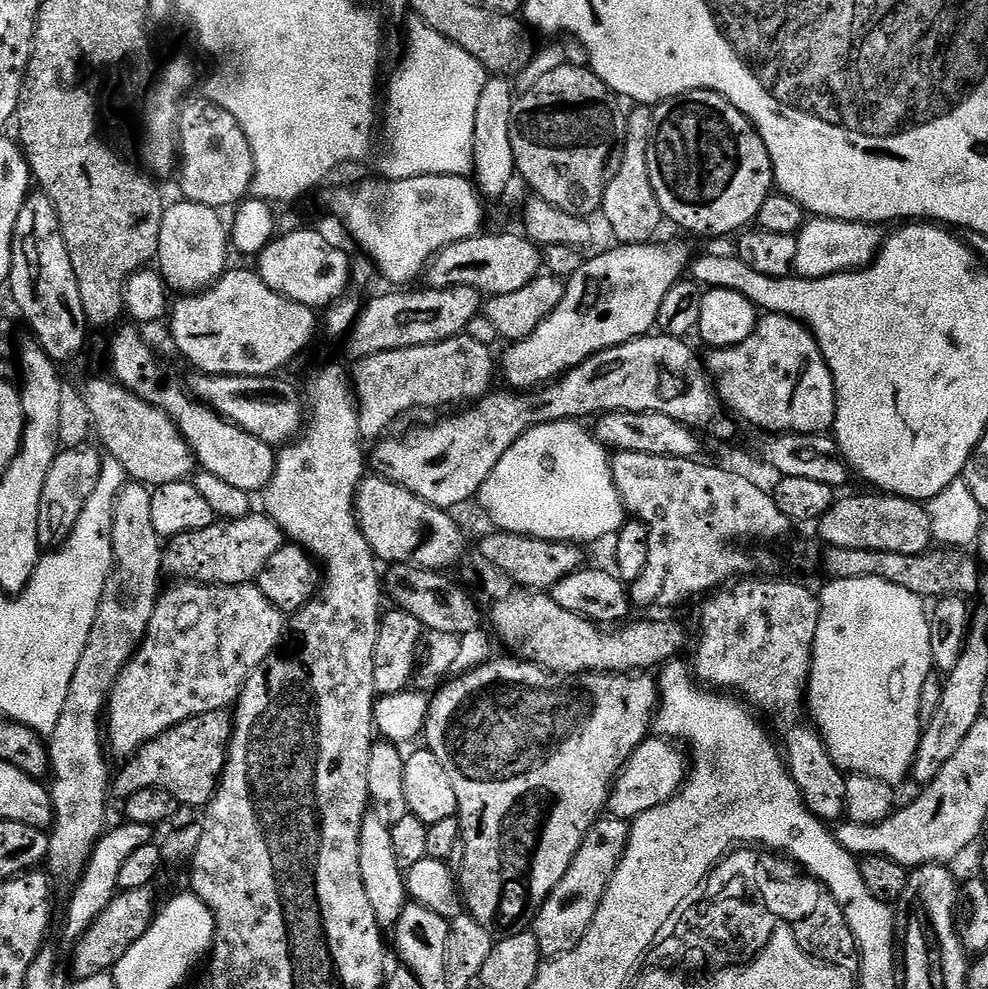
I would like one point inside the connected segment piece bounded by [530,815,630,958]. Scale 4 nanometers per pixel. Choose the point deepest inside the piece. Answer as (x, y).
(561, 922)

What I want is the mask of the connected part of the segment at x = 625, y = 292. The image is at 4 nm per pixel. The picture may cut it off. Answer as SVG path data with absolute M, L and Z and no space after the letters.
M620 244L601 256L585 259L582 270L574 274L566 282L562 302L552 312L549 326L536 329L534 343L536 356L520 356L516 360L516 384L520 390L535 390L543 385L559 380L570 370L582 362L586 362L594 354L605 352L619 344L637 340L639 336L647 336L656 327L656 315L662 306L662 298L670 294L670 286L674 286L685 275L690 264L688 248L684 244Z

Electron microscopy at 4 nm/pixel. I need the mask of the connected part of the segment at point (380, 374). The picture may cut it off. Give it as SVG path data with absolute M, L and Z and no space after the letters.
M466 334L455 336L446 342L438 342L430 346L410 346L402 350L390 350L382 354L361 356L351 365L350 379L356 394L356 403L360 413L360 434L365 441L379 441L389 435L388 428L396 424L399 416L407 412L416 412L425 408L432 412L435 408L444 410L460 410L465 406L475 405L476 401L493 391L492 384L492 351L489 345L474 342Z

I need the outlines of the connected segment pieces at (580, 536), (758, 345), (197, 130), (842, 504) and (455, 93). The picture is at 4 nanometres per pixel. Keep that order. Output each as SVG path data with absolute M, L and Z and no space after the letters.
M563 420L553 424L539 424L531 428L502 458L498 466L486 478L478 493L478 501L484 512L502 532L513 532L519 536L533 536L539 540L562 540L565 542L585 542L611 537L619 532L626 519L616 483L612 477L609 449L597 442L591 431L584 429L580 422Z
M764 314L759 317L754 326L754 330L750 334L750 338L746 338L746 342L735 344L732 348L721 348L712 350L706 356L706 372L710 377L711 386L715 389L716 396L719 397L721 404L737 421L745 420L748 424L753 424L756 428L761 428L764 434L779 434L781 432L797 432L798 434L814 434L815 432L824 434L835 425L836 422L836 387L834 386L834 378L828 369L828 363L824 360L822 350L818 346L816 339L812 337L812 333L800 323L799 320L791 320L789 316L774 316Z
M207 98L189 99L178 121L179 194L185 201L217 210L231 209L249 199L254 178L254 154L238 118Z
M872 494L876 496L848 496L837 499L818 521L820 536L827 547L842 546L850 550L886 550L890 554L922 554L933 547L932 519L923 503L907 500L901 496Z
M419 22L413 24L413 28L408 32L408 49L404 52L404 61L401 62L400 69L393 74L392 81L388 84L388 109L384 112L384 136L388 139L388 149L385 150L384 157L380 160L381 173L379 172L379 175L389 181L405 180L415 176L468 176L472 170L474 118L478 114L478 98L482 98L484 83L490 78L489 73L478 62L478 58L466 54L462 46L450 42L442 34L438 34L438 30Z

